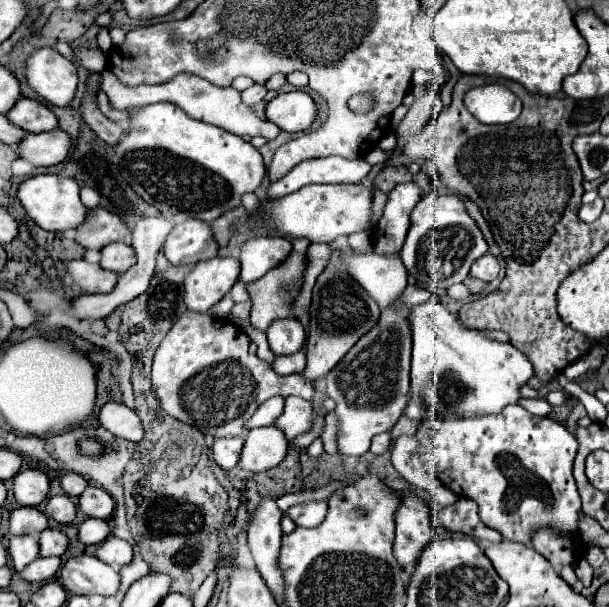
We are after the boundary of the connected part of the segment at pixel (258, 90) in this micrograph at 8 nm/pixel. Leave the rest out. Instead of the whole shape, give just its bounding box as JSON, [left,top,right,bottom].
[242,83,268,107]

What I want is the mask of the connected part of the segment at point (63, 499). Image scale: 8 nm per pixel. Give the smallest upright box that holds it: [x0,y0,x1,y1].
[46,495,76,525]

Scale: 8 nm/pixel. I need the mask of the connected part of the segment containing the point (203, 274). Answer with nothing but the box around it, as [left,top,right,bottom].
[184,257,240,311]

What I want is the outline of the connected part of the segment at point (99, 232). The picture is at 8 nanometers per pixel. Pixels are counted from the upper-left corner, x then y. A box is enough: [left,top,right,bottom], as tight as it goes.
[76,207,128,249]

